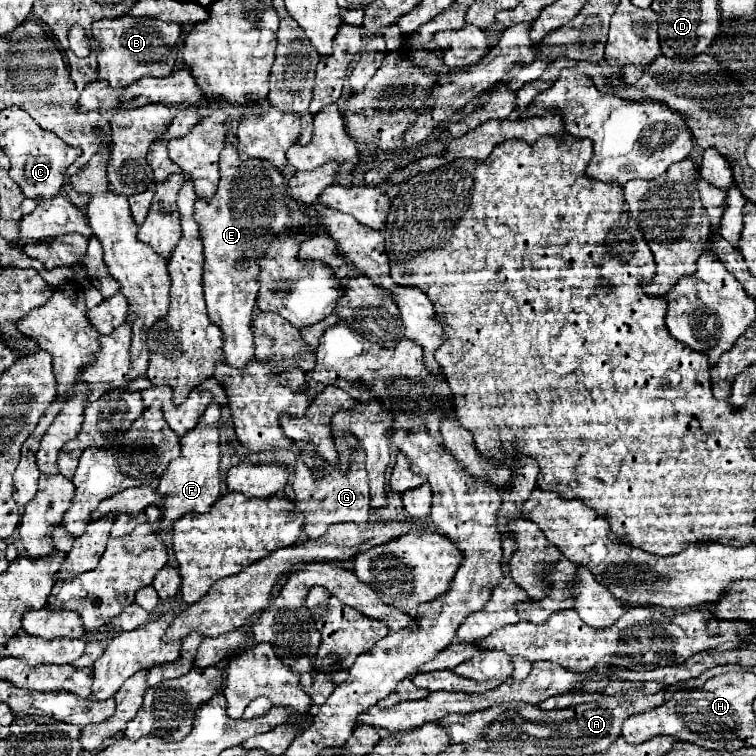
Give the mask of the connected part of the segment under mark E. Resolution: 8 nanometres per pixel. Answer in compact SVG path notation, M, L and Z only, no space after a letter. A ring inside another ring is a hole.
M227 143L221 153L221 181L215 197L209 203L203 199L195 203L195 221L199 223L205 247L203 281L207 313L223 333L225 363L237 369L243 369L253 357L251 315L259 291L259 283L255 281L259 267L251 257L265 253L275 237L295 235L297 243L301 243L315 235L327 235L327 229L319 225L319 213L313 205L297 205L291 209L291 201L285 199L285 185L287 179L269 161L241 161L235 145ZM243 255L249 257L241 263Z

